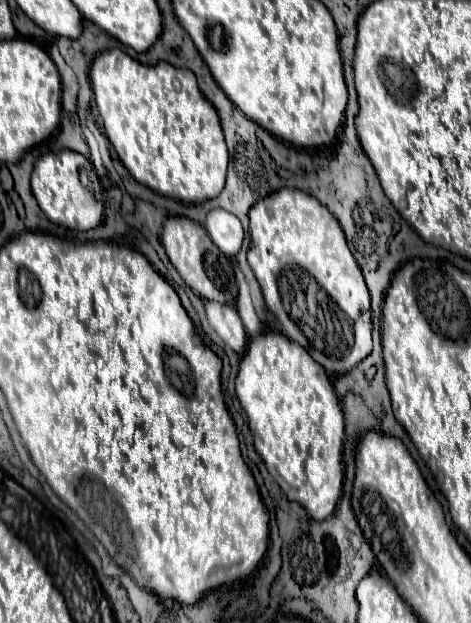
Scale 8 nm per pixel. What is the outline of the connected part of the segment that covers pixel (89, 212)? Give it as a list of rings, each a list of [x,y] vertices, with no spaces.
[[[58,150],[40,156],[32,172],[32,194],[46,218],[58,226],[70,230],[92,230],[102,222],[104,202],[98,176],[92,162],[78,152]]]

